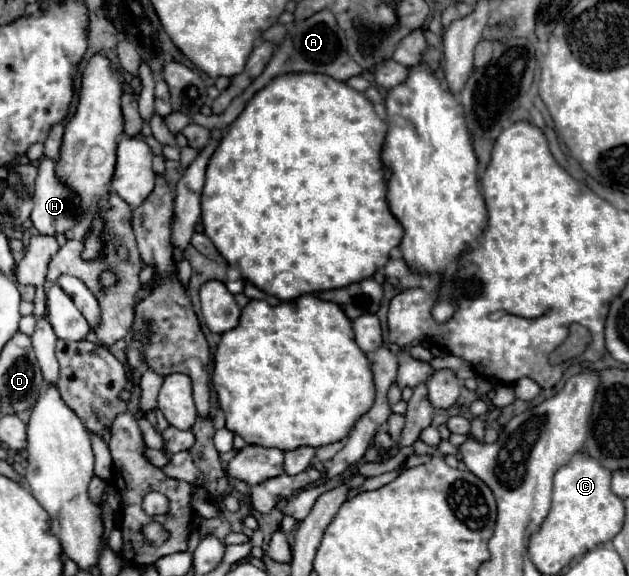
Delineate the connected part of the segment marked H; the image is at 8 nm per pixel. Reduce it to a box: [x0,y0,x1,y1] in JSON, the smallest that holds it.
[32,158,80,234]

